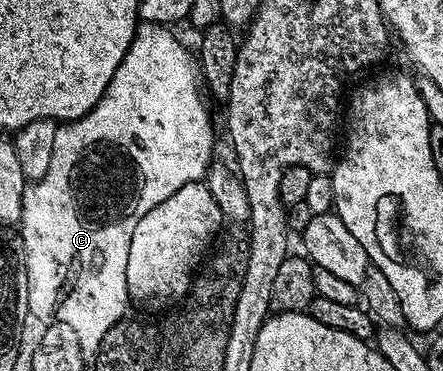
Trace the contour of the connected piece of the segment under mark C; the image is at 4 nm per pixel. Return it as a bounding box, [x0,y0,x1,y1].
[20,20,214,354]

